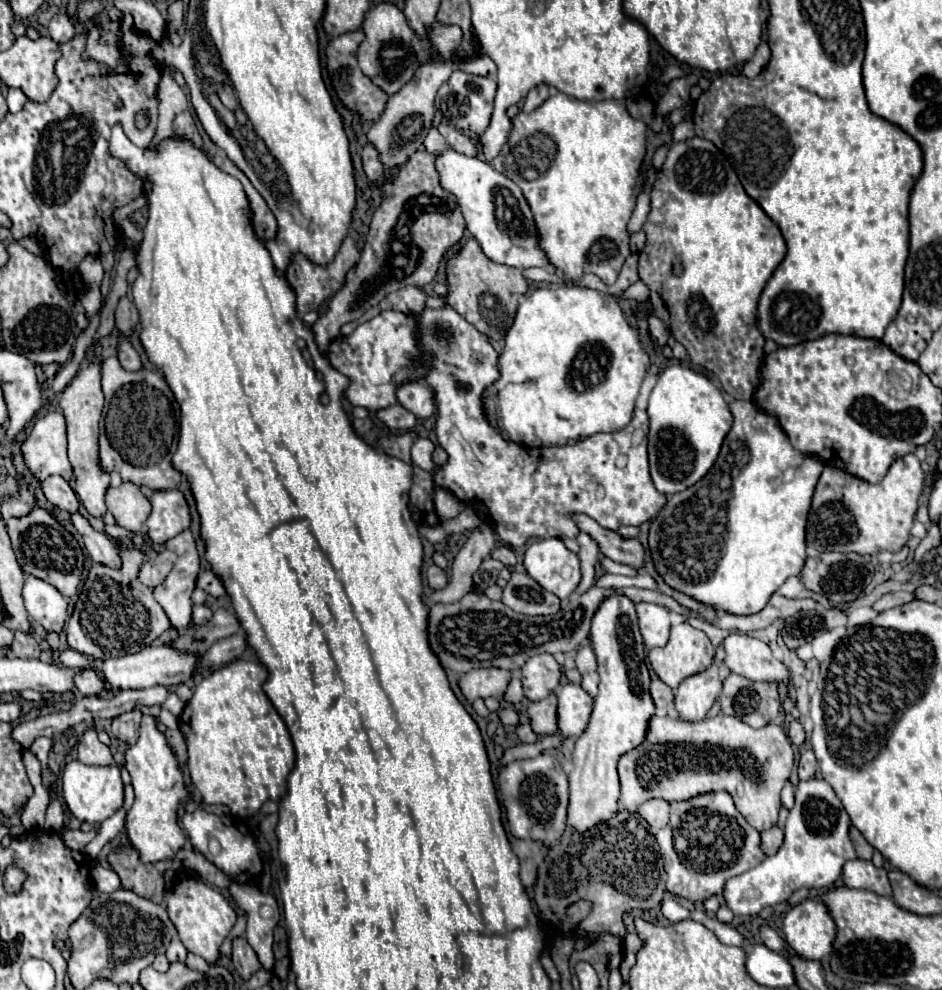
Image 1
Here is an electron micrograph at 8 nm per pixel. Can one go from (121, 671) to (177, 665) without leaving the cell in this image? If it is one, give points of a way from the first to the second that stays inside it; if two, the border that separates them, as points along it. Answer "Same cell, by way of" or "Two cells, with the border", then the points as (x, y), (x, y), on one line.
Same cell, by way of (149, 668)

